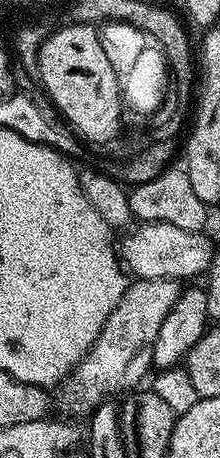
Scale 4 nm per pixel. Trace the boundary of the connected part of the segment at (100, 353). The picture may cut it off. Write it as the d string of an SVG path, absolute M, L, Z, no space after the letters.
M135 279L127 283L126 292L116 302L116 310L108 314L108 322L104 322L96 342L61 385L62 404L72 415L85 417L117 392L126 394L141 385L138 383L154 363L156 334L178 300L179 291L176 280Z

